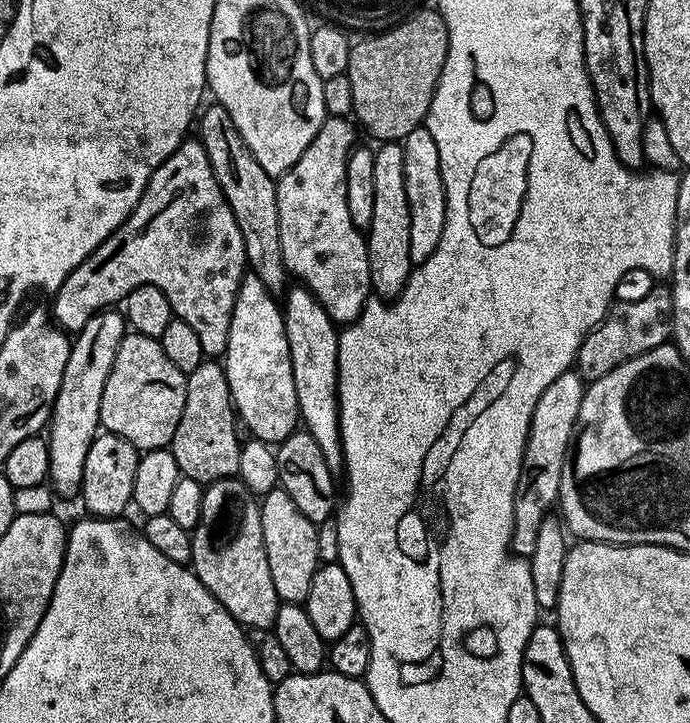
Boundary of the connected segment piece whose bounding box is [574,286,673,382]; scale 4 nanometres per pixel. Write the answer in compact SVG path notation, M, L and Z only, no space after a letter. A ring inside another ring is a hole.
M652 288L641 300L624 300L613 303L604 321L588 335L576 355L575 371L586 382L606 378L610 370L618 370L622 362L654 350L654 346L669 343L672 334L672 289Z

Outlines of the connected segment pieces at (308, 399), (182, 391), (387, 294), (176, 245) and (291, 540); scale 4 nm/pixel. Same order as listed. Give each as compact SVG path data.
M303 286L289 287L283 301L286 342L290 342L290 366L294 366L294 390L298 394L298 410L303 427L318 442L322 458L333 474L344 467L344 451L340 445L340 403L338 402L338 335L337 325Z
M125 335L118 346L118 354L114 354L114 366L110 370L110 378L106 378L106 390L102 390L100 428L126 438L126 442L140 449L141 453L152 452L155 448L168 448L174 438L174 430L178 430L178 422L186 406L187 381L186 373L178 370L178 366L174 366L174 362L166 358L166 350L162 350L157 337Z
M384 142L374 151L374 218L366 229L372 271L372 292L380 298L395 298L414 271L410 254L410 206L406 196L403 143Z
M185 138L154 170L138 206L98 246L80 265L62 282L62 286L54 293L56 300L50 307L50 315L59 327L69 334L75 334L94 318L94 314L119 305L138 286L158 286L162 294L166 294L166 302L170 302L175 319L185 320L198 333L198 339L205 357L223 357L230 338L230 314L234 314L234 302L238 294L240 279L246 271L242 233L218 182L214 170L211 169L210 158L207 157L201 141L196 138Z
M282 487L272 488L260 500L262 538L266 546L266 562L270 562L270 579L280 601L286 604L303 604L310 594L310 582L321 563L318 554L317 525L310 522L294 506L290 494Z

